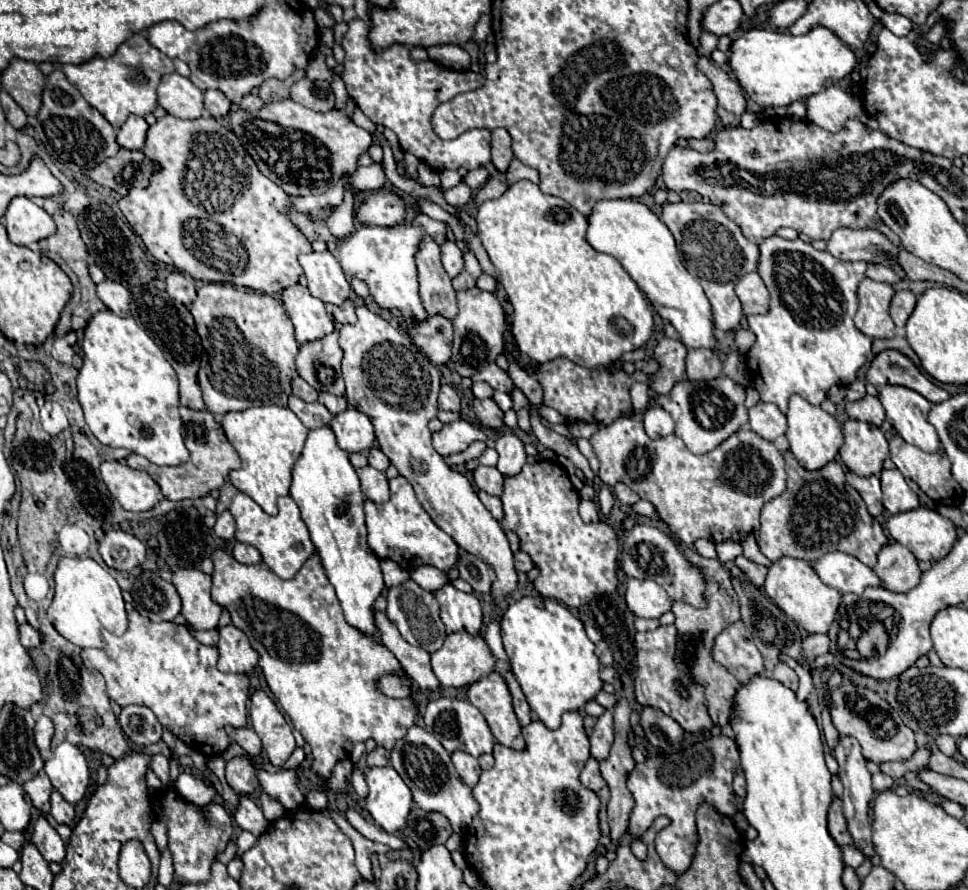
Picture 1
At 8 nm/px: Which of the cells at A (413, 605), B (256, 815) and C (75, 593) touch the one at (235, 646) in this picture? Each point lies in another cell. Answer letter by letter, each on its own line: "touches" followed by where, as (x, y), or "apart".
A: apart
B: apart
C: apart

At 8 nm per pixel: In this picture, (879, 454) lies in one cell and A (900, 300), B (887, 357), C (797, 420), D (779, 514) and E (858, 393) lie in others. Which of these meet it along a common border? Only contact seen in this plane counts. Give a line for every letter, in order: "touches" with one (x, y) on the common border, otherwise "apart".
A: apart
B: apart
C: touches (843, 441)
D: touches (841, 464)
E: apart

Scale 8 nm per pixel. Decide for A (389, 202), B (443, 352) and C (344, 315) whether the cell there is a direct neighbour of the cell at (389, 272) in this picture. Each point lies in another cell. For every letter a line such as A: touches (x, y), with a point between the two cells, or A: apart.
A: touches (380, 225)
B: touches (421, 321)
C: apart

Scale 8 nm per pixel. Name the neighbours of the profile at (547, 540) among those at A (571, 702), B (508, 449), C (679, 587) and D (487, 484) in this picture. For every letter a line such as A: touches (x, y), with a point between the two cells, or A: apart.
A: touches (556, 600)
B: touches (517, 472)
C: touches (619, 555)
D: touches (502, 487)

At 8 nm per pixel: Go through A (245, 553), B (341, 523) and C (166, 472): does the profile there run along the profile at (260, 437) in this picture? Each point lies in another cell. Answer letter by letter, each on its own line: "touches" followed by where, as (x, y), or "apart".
A: apart
B: touches (295, 461)
C: touches (231, 445)

